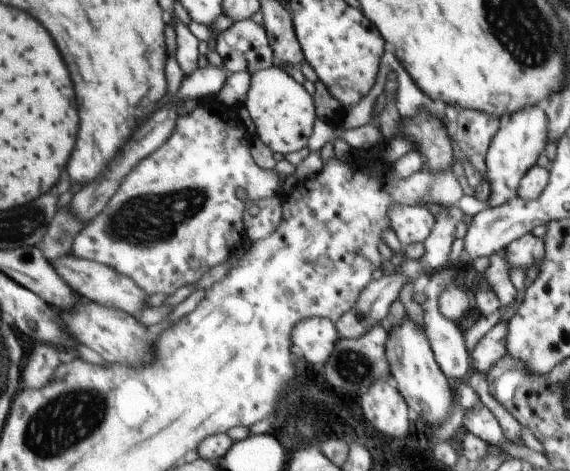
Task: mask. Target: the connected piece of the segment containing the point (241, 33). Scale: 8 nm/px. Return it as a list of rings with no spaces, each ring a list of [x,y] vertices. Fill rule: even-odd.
[[[252,19],[235,22],[218,36],[216,51],[231,73],[254,73],[274,65],[275,52],[267,30]]]

